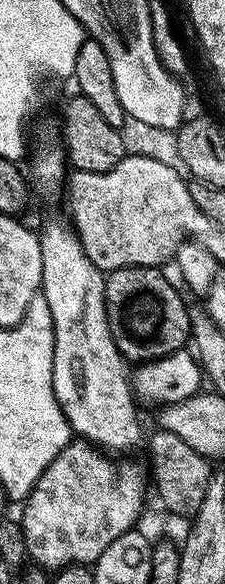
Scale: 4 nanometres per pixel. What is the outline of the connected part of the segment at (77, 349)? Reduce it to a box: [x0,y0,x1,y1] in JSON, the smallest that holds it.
[39,220,139,454]

